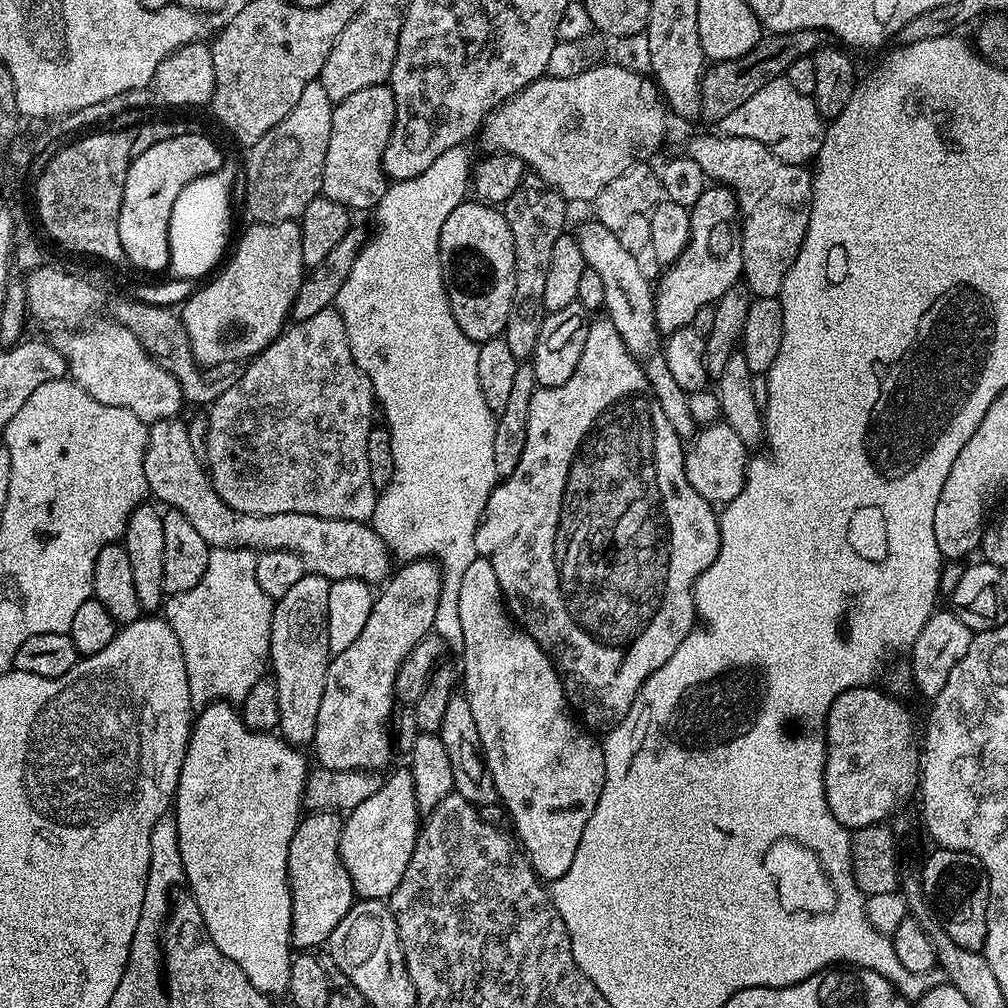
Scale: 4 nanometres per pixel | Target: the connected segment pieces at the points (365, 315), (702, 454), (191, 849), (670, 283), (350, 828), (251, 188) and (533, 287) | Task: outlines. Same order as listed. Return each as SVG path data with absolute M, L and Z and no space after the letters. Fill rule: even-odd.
M464 144L454 146L450 150L446 150L446 154L442 154L439 158L434 158L433 164L426 170L422 170L422 174L418 174L414 178L406 178L405 180L389 183L386 194L374 209L376 224L380 229L377 230L376 237L373 240L371 237L364 247L360 249L354 266L350 266L350 274L346 278L346 282L342 282L342 290L338 290L334 305L346 326L346 338L350 342L350 354L354 354L354 362L364 371L366 378L370 378L372 389L376 391L376 399L382 412L384 408L384 416L388 419L386 427L392 439L392 449L394 450L394 478L390 478L390 486L382 489L376 497L376 505L374 506L370 527L376 531L378 538L382 538L382 542L388 547L389 553L397 561L407 562L409 560L427 560L431 558L439 564L440 574L444 577L444 581L442 582L442 594L438 598L438 610L434 614L432 632L439 636L449 649L456 648L456 650L463 649L464 647L462 618L458 615L458 590L462 590L462 574L466 574L466 569L470 566L470 562L474 562L478 558L476 555L476 531L480 525L480 519L484 513L486 502L490 498L492 489L498 483L498 477L494 470L496 416L490 410L490 406L486 406L486 398L482 398L482 386L478 386L478 350L480 349L480 344L469 338L462 330L462 326L458 326L458 322L450 310L448 292L444 288L444 279L440 269L440 235L442 234L442 225L445 224L446 218L450 218L450 214L459 204L465 203L467 196L464 195L469 195L470 192L470 165L473 163L474 156L471 156L466 149L467 147ZM404 324L418 324L418 328L416 328L418 332L414 332L416 340L412 340L412 338L410 338L410 342L406 340L406 334L402 332ZM424 324L446 324L448 330L446 330L446 338L442 338L442 340L446 340L448 352L398 352L398 350L402 350L402 346L404 346L404 350L406 350L406 346L410 346L410 350L414 350L414 346L426 344L426 338L420 338L420 336L426 336L426 334L420 332Z
M723 422L703 425L694 439L684 450L684 469L686 478L702 498L706 498L713 506L728 504L744 489L744 475L748 469L750 449ZM692 444L692 445L691 445Z
M227 702L206 704L199 709L195 717L192 734L188 738L188 749L182 762L182 770L178 778L178 786L174 797L174 819L178 830L178 850L182 854L182 870L187 891L194 898L198 910L202 914L202 922L208 931L212 944L254 982L260 992L268 993L269 997L287 993L290 982L290 966L294 949L292 947L292 891L288 885L288 847L290 838L294 838L294 830L302 819L304 803L304 783L310 771L310 760L303 756L299 747L287 744L279 735L270 732L255 732L244 725L239 711Z
M709 186L690 213L689 241L680 256L663 269L654 288L656 325L664 334L689 327L702 306L715 305L742 276L740 208L733 192L723 186Z
M404 766L381 783L377 794L347 813L340 832L339 854L359 899L386 900L397 888L413 856L420 811L414 794L413 774Z
M319 79L310 82L306 90L302 90L302 98L298 98L298 106L274 126L258 142L247 149L248 161L242 168L242 184L244 180L244 208L252 215L257 224L277 224L287 220L299 221L300 216L310 206L315 196L321 195L322 170L326 166L326 146L330 146L330 122L334 102L320 85Z
M535 174L525 175L518 190L514 190L502 206L514 238L514 298L502 335L517 362L531 357L534 346L538 346L538 334L542 334L542 322L546 315L542 293L546 291L554 242L558 242L558 238L566 232L564 219L568 216L568 208L569 201Z

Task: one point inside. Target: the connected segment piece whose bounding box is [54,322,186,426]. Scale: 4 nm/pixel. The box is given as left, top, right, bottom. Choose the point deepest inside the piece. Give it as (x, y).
(106, 361)

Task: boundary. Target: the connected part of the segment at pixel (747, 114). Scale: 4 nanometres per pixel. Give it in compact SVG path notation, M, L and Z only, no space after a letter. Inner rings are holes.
M784 77L772 79L718 126L725 136L753 138L762 142L778 159L790 165L811 163L824 145L826 135L823 117L818 114L811 96L798 94L798 90Z

